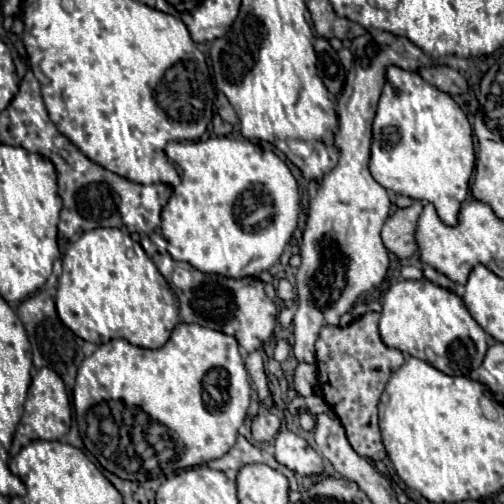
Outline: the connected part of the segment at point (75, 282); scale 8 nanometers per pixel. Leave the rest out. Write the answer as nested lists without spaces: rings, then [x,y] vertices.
[[[94,228],[72,242],[64,254],[62,276],[58,278],[56,310],[60,320],[76,336],[92,344],[106,344],[114,338],[124,338],[140,348],[162,348],[178,320],[178,300],[154,262],[142,246],[118,228]]]

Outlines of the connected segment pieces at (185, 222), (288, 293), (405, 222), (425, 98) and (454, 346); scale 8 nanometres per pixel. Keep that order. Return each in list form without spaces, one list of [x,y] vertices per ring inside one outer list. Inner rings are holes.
[[[212,136],[208,140],[170,141],[166,156],[180,168],[182,182],[174,188],[168,204],[162,208],[162,236],[174,260],[188,262],[200,272],[230,278],[258,276],[270,270],[290,242],[300,214],[298,184],[290,168],[272,152],[250,140],[232,140]]]
[[[282,278],[280,282],[278,282],[278,288],[276,288],[276,294],[278,294],[278,298],[282,298],[283,301],[288,301],[290,298],[294,298],[296,290],[286,278]]]
[[[414,202],[410,208],[396,210],[382,228],[384,246],[398,258],[412,258],[418,252],[416,244],[416,224],[422,212],[422,204]]]
[[[390,66],[372,122],[370,174],[374,180],[396,194],[434,204],[440,220],[456,226],[474,162],[472,126],[450,94],[428,84],[418,72]]]
[[[402,280],[390,286],[382,300],[380,336],[386,346],[416,356],[444,374],[468,376],[486,356],[488,336],[470,316],[464,300],[430,280]]]

